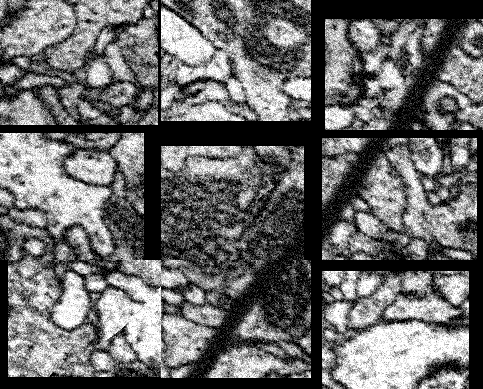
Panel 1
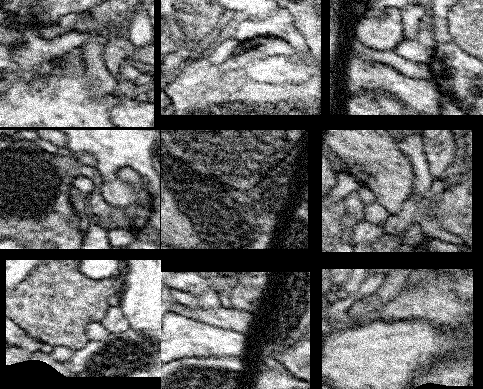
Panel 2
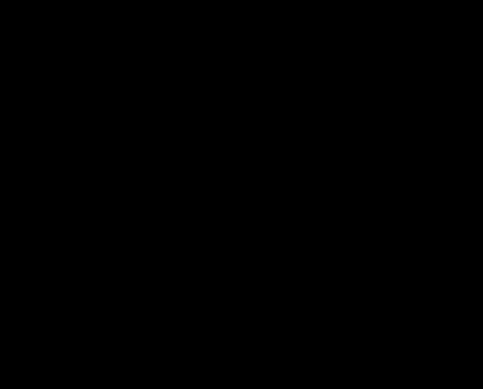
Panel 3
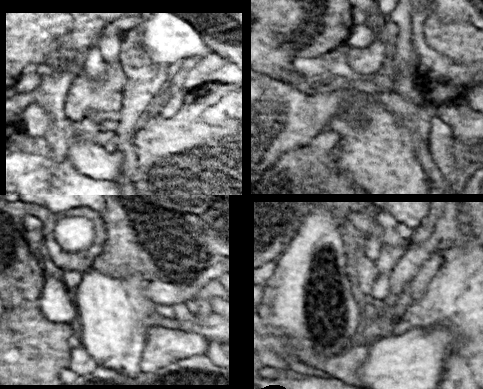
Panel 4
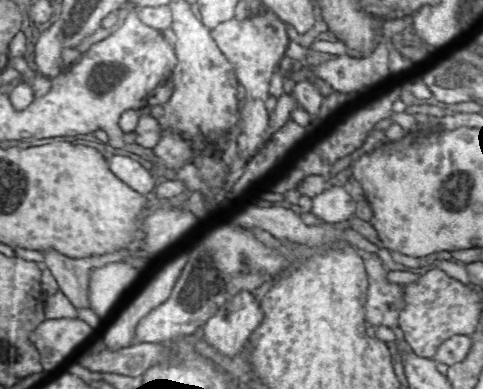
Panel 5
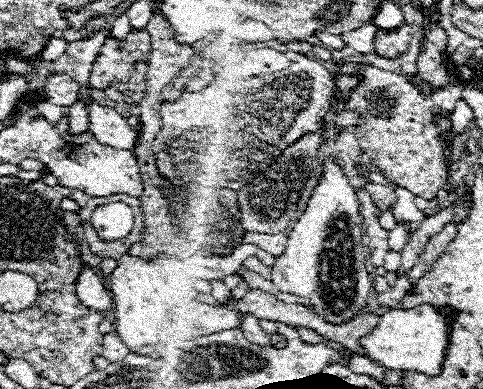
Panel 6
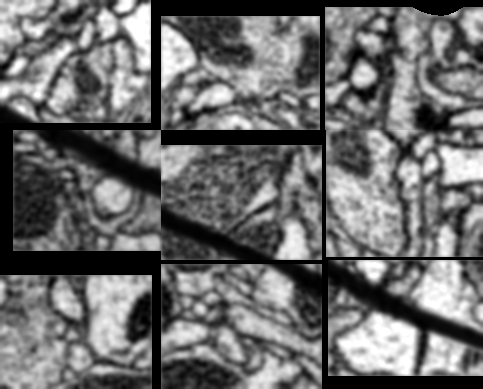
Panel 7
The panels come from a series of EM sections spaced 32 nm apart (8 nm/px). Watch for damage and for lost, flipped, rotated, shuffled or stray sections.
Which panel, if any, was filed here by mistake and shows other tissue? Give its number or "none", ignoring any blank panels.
5

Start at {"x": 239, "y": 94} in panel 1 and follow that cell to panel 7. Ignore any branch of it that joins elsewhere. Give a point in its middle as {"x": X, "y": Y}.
{"x": 212, "y": 96}

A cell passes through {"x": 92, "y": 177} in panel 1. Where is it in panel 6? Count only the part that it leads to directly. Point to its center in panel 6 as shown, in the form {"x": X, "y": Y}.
{"x": 110, "y": 129}

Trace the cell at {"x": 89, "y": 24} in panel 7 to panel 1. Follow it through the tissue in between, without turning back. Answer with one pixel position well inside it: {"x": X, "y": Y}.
{"x": 98, "y": 74}

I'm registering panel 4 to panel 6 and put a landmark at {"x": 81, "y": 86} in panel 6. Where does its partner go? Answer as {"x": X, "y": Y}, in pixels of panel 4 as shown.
{"x": 56, "y": 117}

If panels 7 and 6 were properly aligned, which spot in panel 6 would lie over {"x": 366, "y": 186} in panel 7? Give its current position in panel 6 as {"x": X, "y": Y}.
{"x": 397, "y": 134}

